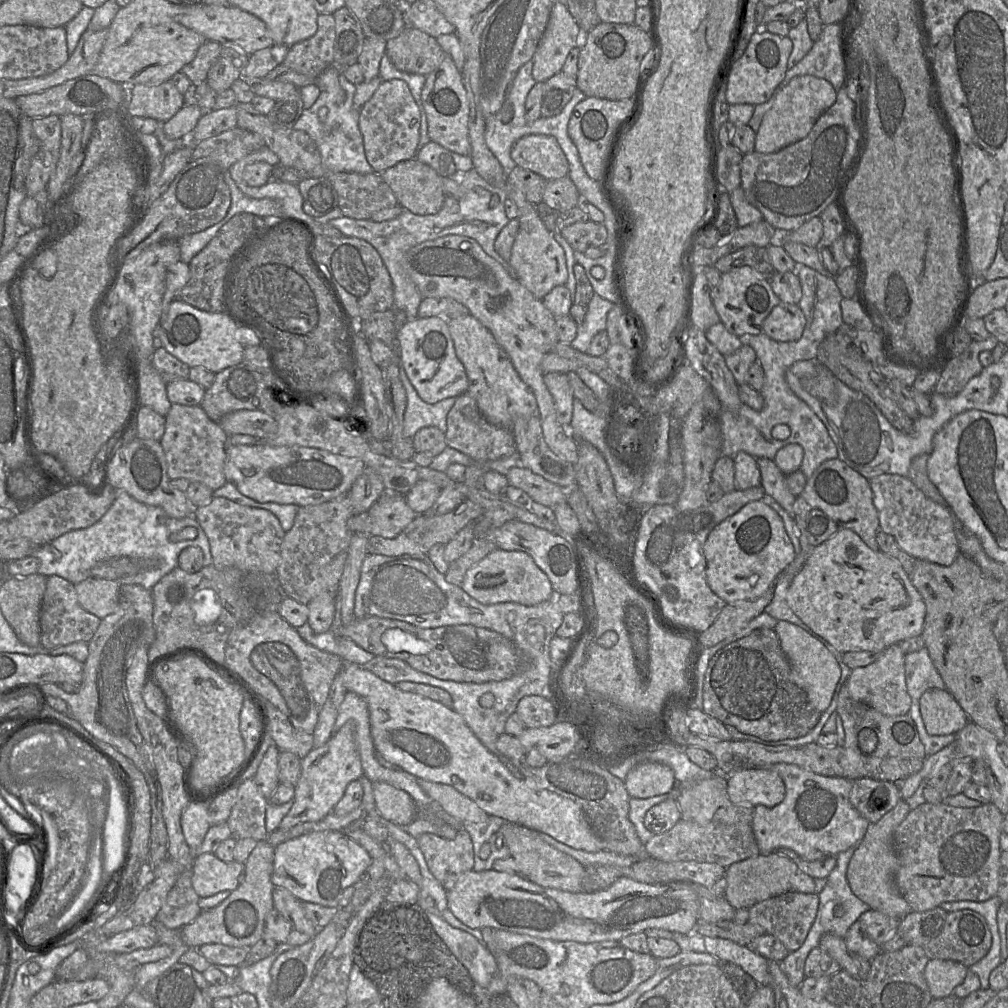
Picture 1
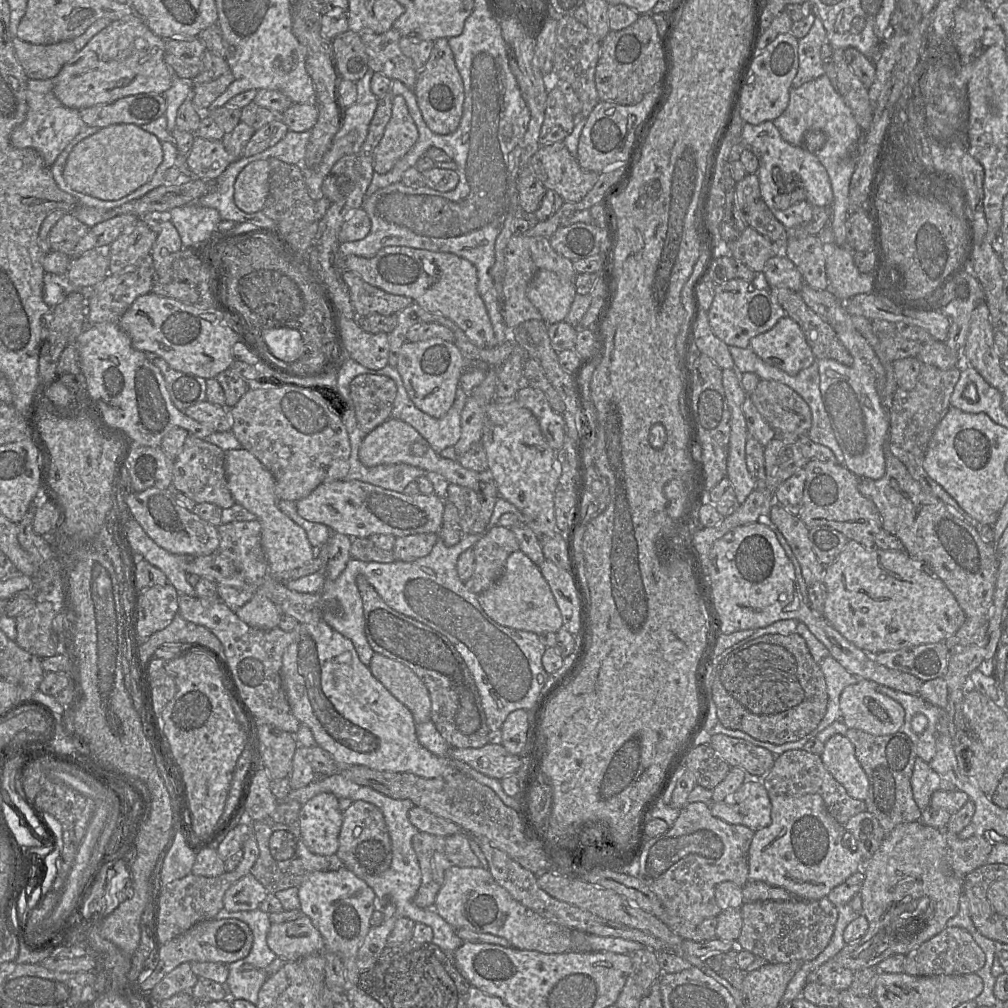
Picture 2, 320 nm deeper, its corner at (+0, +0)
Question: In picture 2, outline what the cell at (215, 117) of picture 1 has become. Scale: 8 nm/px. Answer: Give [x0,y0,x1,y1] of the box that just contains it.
[186,136,231,180]

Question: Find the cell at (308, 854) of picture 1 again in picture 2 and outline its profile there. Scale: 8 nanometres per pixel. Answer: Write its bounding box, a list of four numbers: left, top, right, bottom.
[298,867,378,991]

